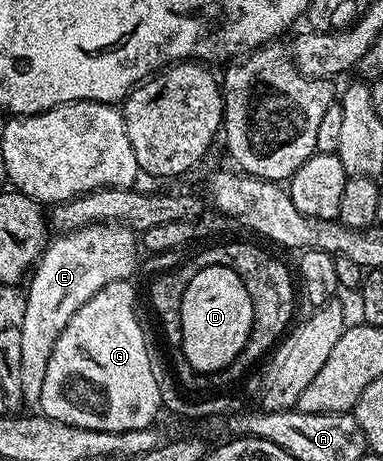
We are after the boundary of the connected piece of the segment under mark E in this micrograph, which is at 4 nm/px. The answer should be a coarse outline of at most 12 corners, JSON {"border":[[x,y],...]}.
{"border":[[135,231],[59,233],[25,287],[20,392],[42,401],[68,320],[100,288],[133,279]]}

